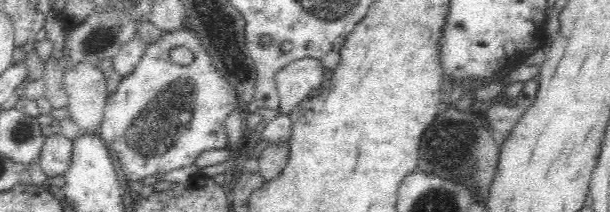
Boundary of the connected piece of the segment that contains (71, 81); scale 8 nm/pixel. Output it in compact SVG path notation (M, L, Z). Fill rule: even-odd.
M81 63L65 71L61 78L68 95L68 117L84 134L99 134L109 97L101 68Z

